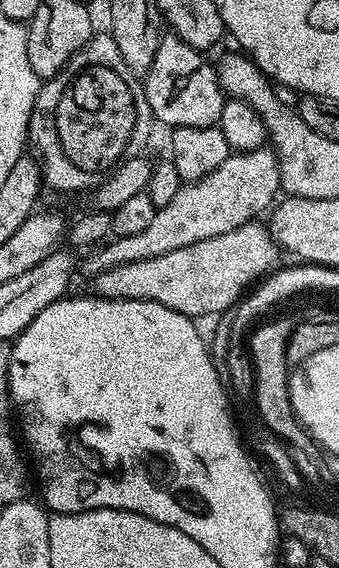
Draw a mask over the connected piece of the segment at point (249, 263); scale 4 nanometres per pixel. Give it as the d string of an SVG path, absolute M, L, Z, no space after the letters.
M263 223L242 225L233 231L225 231L225 235L201 239L201 243L189 247L177 247L177 251L169 251L169 255L125 263L98 273L93 279L94 292L109 299L161 303L192 319L200 319L206 313L223 313L227 308L230 310L260 278L272 272L271 264L277 254L275 238L266 224L259 224Z

